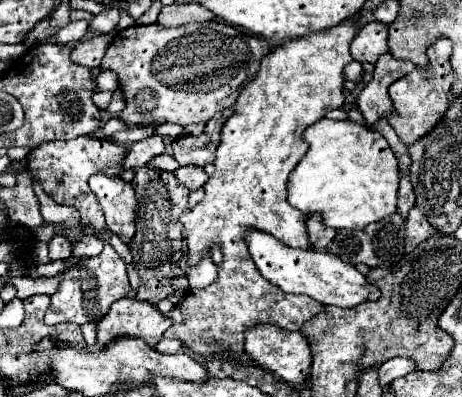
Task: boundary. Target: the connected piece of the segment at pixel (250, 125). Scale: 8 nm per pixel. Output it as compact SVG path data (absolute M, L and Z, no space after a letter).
M347 19L339 27L331 27L319 33L305 35L301 39L289 41L283 47L271 51L263 61L257 77L243 87L233 115L225 121L221 129L221 143L217 147L217 159L215 159L215 173L205 183L205 199L191 211L183 213L179 217L183 225L183 237L189 247L189 259L187 265L195 267L205 253L211 251L213 245L221 247L223 261L217 265L217 279L215 283L203 287L203 289L189 289L185 299L177 305L177 309L171 309L169 317L173 321L171 329L163 335L165 339L179 339L185 349L191 353L213 357L219 353L227 353L233 357L241 357L243 351L243 333L255 325L271 323L277 327L283 327L287 331L299 331L305 321L321 313L325 307L317 301L313 301L307 295L289 295L271 285L269 281L263 281L259 275L253 259L249 257L249 249L245 243L245 233L249 229L259 229L263 233L269 233L277 237L287 247L299 247L299 249L311 249L309 235L307 235L307 215L287 203L287 177L295 169L295 165L301 161L301 157L307 153L307 143L303 139L303 131L325 117L331 109L341 109L345 103L343 97L343 69L353 61L349 53L349 45L357 33L355 21Z

